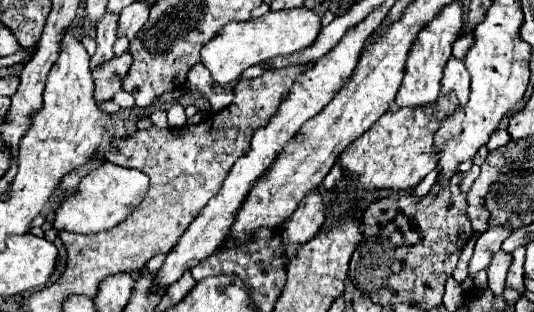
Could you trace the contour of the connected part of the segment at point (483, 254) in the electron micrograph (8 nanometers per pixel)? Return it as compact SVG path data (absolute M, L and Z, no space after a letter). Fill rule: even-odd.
M489 228L489 232L481 234L481 238L475 244L475 252L469 260L469 276L465 278L465 282L461 282L461 288L465 292L473 290L473 280L475 280L477 272L489 268L493 256L499 252L501 242L509 236L509 232L511 232L509 228Z

